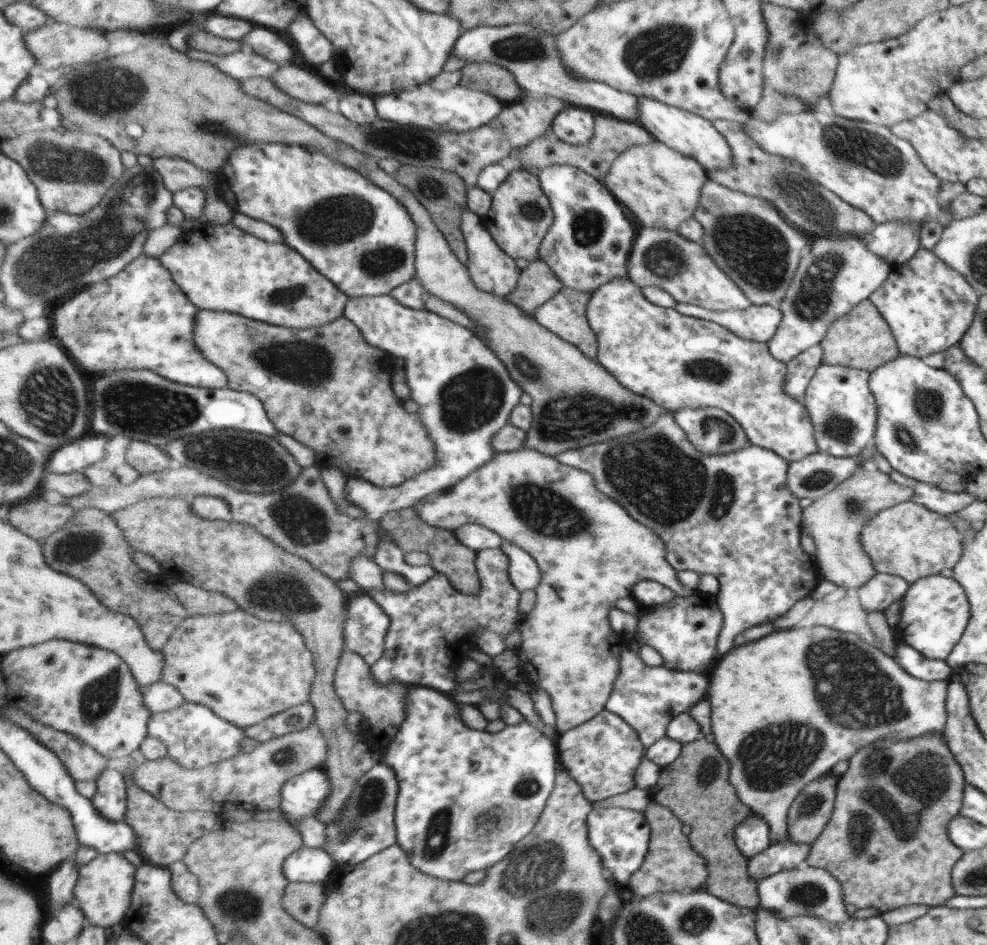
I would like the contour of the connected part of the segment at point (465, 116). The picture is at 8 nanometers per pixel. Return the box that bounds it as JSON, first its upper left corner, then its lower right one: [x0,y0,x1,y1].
[375,84,504,133]

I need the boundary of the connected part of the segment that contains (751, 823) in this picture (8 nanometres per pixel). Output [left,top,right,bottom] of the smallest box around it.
[735,813,769,864]

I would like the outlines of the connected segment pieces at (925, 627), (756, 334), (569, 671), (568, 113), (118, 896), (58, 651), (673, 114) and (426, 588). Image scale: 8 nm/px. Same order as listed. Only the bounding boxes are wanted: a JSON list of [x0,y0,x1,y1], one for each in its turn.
[[894,575,970,662],[674,303,781,343],[411,447,695,734],[552,105,595,145],[76,852,138,928],[4,640,152,758],[636,97,733,170],[367,548,520,694]]

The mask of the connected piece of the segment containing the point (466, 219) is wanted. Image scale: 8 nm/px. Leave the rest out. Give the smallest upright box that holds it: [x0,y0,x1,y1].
[462,210,521,297]

